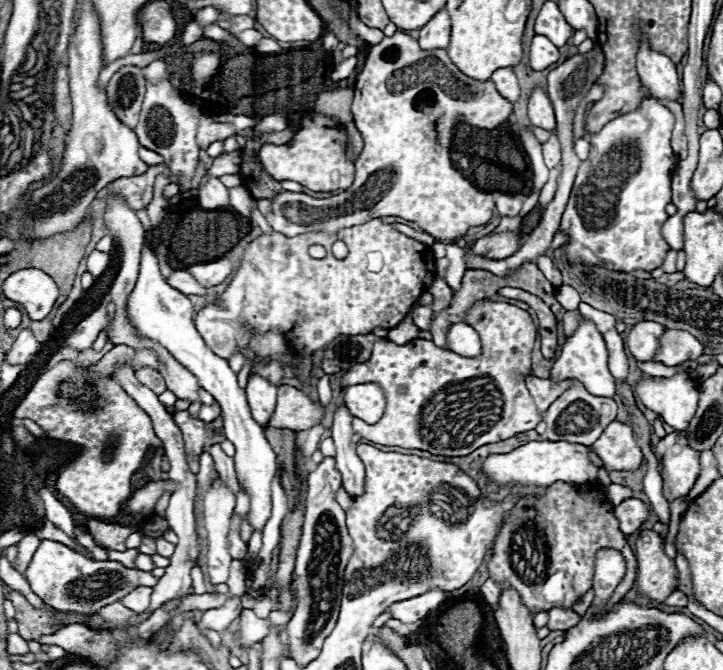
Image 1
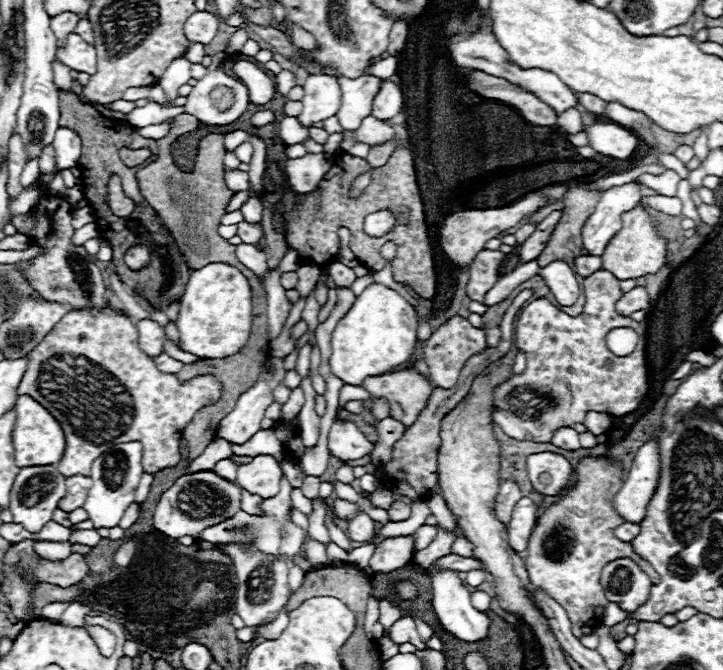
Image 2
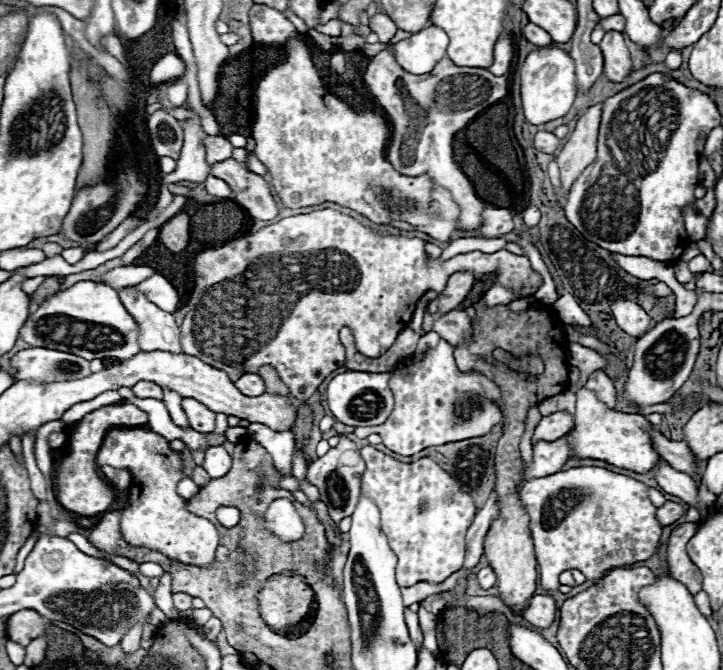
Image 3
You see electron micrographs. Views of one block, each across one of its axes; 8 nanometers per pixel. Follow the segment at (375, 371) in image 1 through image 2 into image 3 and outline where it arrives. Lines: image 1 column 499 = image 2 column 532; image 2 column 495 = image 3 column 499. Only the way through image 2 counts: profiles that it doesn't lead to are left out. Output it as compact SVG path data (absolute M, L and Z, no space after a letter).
M440 340L438 346L434 350L430 350L422 360L412 360L410 358L410 360L406 360L406 364L404 362L402 362L402 366L398 364L394 368L394 376L390 378L390 388L396 396L396 404L394 404L394 410L388 416L388 420L384 424L378 424L378 426L356 428L354 434L358 438L368 438L370 434L380 434L382 440L384 440L384 446L390 448L396 454L402 454L402 456L410 456L414 452L420 452L420 450L428 448L428 446L440 446L440 444L446 444L446 442L458 442L458 440L484 436L492 430L494 424L498 424L502 420L500 404L482 402L482 397L497 400L501 396L500 388L483 374L461 372L454 364L452 344L448 344L446 340Z

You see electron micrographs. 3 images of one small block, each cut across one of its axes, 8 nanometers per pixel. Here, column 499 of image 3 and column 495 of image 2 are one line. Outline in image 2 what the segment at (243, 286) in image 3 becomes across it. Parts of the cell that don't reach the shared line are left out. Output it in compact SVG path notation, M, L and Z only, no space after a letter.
M482 250L472 266L470 266L470 278L466 286L466 296L470 300L482 302L484 294L498 282L500 264L504 260L504 254L498 250Z

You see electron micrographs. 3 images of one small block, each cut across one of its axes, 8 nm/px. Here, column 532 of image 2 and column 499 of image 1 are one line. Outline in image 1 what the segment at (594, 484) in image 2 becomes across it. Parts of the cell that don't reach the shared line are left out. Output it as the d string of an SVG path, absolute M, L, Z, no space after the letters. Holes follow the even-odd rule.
M550 484L542 494L520 498L516 508L508 514L508 520L504 520L492 548L488 572L500 588L514 588L530 614L552 608L572 610L572 606L592 588L594 554L600 546L614 546L620 550L626 558L628 570L616 592L608 598L606 606L600 608L602 614L598 612L594 616L604 616L604 612L618 604L632 588L636 578L634 552L618 528L612 504L598 488L600 484ZM542 576L546 576L544 582Z

